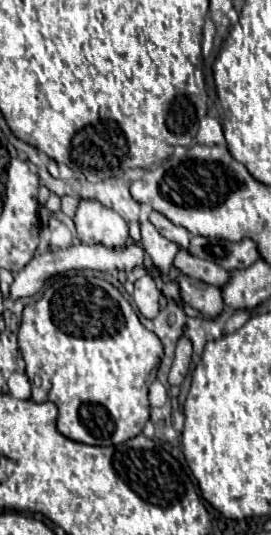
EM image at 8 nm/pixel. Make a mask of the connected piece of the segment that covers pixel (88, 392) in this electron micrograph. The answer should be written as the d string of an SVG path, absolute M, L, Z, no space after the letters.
M85 275L53 277L43 297L23 309L19 349L31 383L31 399L37 403L53 401L57 405L57 429L65 437L85 445L105 447L125 443L143 431L143 425L149 421L149 375L161 361L163 345L155 333L139 323L137 313L119 289L105 279Z

